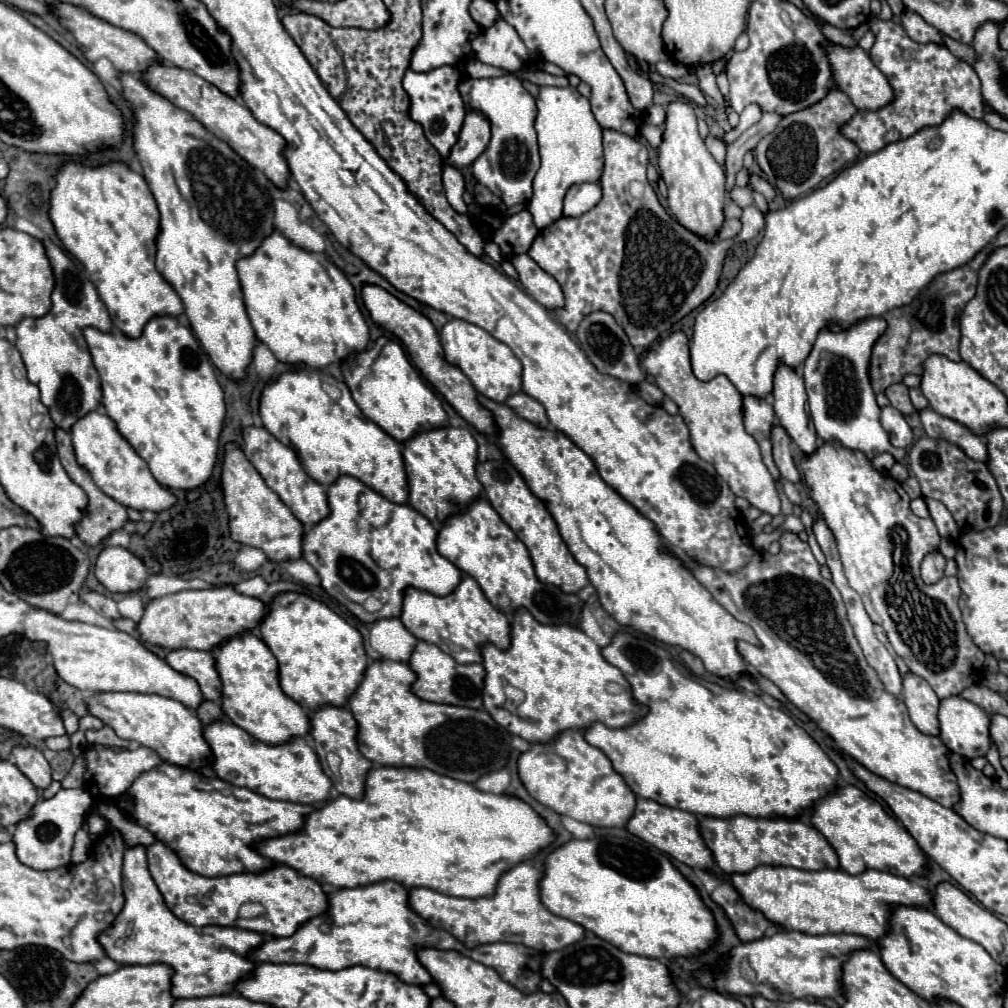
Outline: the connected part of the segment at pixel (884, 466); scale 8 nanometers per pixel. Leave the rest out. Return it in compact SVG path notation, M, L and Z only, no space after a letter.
M889 453L878 455L872 460L872 465L878 471L889 471L894 463L895 459Z

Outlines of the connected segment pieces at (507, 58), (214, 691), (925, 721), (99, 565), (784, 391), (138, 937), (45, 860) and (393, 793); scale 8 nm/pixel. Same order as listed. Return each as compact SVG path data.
M498 19L492 27L472 40L472 51L482 63L492 63L506 71L518 71L532 65L532 53L526 49L516 29L504 19Z
M176 649L170 651L166 661L176 671L194 677L208 701L220 701L222 683L216 671L216 657L212 651L196 651L196 649Z
M908 671L902 677L902 701L908 707L910 719L912 723L928 735L938 735L938 721L936 721L936 709L940 705L940 699L936 697L936 693L932 691L932 687L928 685L928 681L924 681L922 677L914 675L912 671Z
M106 547L96 559L94 573L98 581L112 593L128 593L142 587L146 575L158 573L160 565L146 567L144 561L134 557L124 547Z
M778 365L772 395L778 423L786 429L802 453L814 453L818 449L818 437L808 413L808 397L802 375L786 365Z
M134 845L124 851L122 879L126 905L110 929L98 937L110 959L122 965L170 965L176 971L172 977L174 997L232 993L238 981L252 975L256 961L252 961L250 955L264 943L264 935L238 927L194 927L174 917L174 913L166 907L154 879L150 877L144 845Z
M80 787L80 789L60 789L50 799L40 799L30 819L24 819L16 825L14 831L14 843L16 843L16 855L18 859L38 871L56 869L62 865L70 865L70 851L74 843L74 833L82 827L86 813L92 807L92 795Z
M374 767L368 773L368 781L366 781L366 793L364 799L350 799L340 795L338 799L330 799L328 805L324 805L322 809L310 813L304 821L304 829L298 833L288 833L282 837L274 837L274 839L266 839L262 843L258 843L258 851L268 857L274 863L280 865L288 865L292 869L296 869L298 873L316 879L320 885L332 885L332 887L362 887L362 885L370 885L370 883L378 883L378 881L398 881L404 887L412 889L412 887L428 887L434 891L440 891L444 895L452 895L452 897L470 897L470 899L480 899L480 897L492 897L496 891L496 883L498 879L512 869L514 865L532 859L540 849L546 849L552 841L556 839L556 833L546 825L546 821L522 799L514 797L514 795L494 795L494 793L484 793L480 789L476 789L472 783L464 783L464 781L456 781L452 777L444 777L438 775L430 769L408 769L408 767Z

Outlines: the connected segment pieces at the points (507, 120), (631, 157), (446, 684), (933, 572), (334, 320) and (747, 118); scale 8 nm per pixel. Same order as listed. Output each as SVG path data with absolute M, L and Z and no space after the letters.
M514 75L494 79L460 79L458 89L464 99L466 111L480 111L490 121L490 143L484 153L472 163L476 181L488 187L508 207L516 203L528 203L532 197L532 179L540 167L534 119L536 119L535 98L522 87Z
M604 129L604 159L604 171L600 177L600 203L582 217L560 217L550 227L542 229L534 239L528 255L560 283L566 301L564 307L554 309L552 313L558 323L564 325L570 333L576 333L580 321L590 313L606 311L616 319L622 329L626 329L626 335L636 349L648 349L648 345L652 345L662 333L670 331L676 321L680 321L714 293L718 277L722 273L722 259L726 251L732 243L754 239L764 229L764 217L756 205L744 207L740 217L742 229L736 237L732 237L730 241L704 239L690 229L678 225L660 205L654 189L646 179L648 151L638 139Z
M418 641L408 665L418 675L416 683L412 685L412 691L420 699L434 701L434 703L462 705L462 707L472 707L472 709L482 707L482 689L484 689L484 675L486 675L482 665L478 663L460 665L452 657L448 657L444 651L440 651L436 645L426 643L426 641Z
M932 551L924 557L922 565L920 565L920 573L922 573L922 579L924 583L936 583L942 575L944 575L944 565L946 565L946 559L940 551Z
M274 231L254 255L238 261L238 275L256 337L278 361L326 369L366 349L370 333L356 305L354 287L324 253L304 251Z
M748 105L744 111L742 111L742 115L740 115L740 125L738 125L738 129L734 131L736 133L736 137L742 133L742 131L746 131L748 127L752 127L756 121L760 121L760 117L762 117L762 111L760 111L760 105Z

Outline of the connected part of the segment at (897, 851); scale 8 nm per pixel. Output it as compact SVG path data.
M846 785L836 793L814 803L812 825L836 849L840 867L850 875L860 875L868 869L888 871L900 877L924 875L928 869L928 855L920 851L916 839L886 813L882 803L868 797L858 787Z

